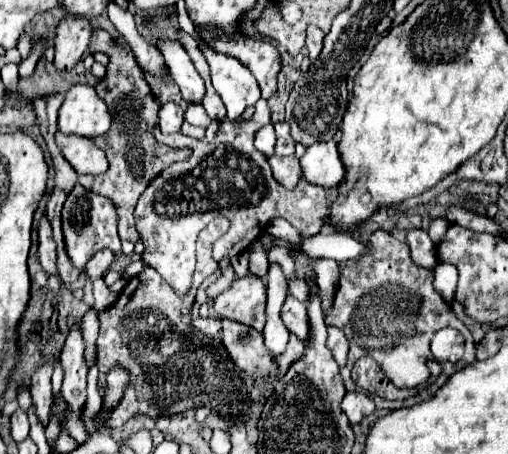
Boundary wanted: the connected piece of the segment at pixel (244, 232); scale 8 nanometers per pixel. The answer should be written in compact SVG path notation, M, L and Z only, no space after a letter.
M260 99L254 109L252 119L242 123L212 121L204 139L180 137L188 141L186 147L194 151L192 157L164 169L138 199L134 217L140 239L146 245L142 259L162 275L178 297L184 297L192 287L196 237L218 215L224 215L230 221L230 231L214 243L214 261L220 261L222 257L232 259L246 251L260 233L266 231L266 225L274 217L290 221L302 237L316 235L324 225L328 215L326 191L306 179L300 179L294 191L288 191L272 177L266 155L252 145L254 133L270 123L270 109L264 99Z

